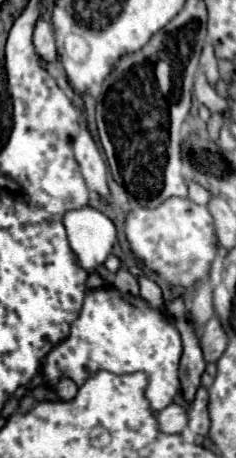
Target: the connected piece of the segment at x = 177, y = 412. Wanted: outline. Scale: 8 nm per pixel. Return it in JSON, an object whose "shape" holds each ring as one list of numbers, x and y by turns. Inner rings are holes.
{"shape":[[173,402,157,414,157,420,159,420,159,426,163,428,163,432,179,434,187,426,187,410]]}

